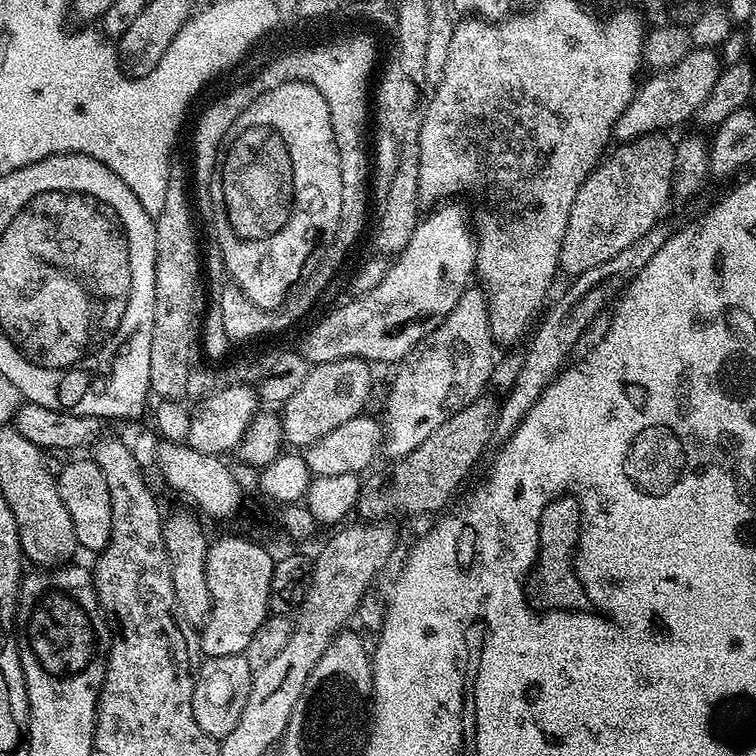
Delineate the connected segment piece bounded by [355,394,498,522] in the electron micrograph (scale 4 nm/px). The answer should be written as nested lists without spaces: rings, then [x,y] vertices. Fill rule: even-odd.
[[[485,394],[470,402],[458,414],[446,418],[422,446],[410,450],[400,460],[392,460],[392,469],[381,484],[372,484],[361,491],[355,511],[359,519],[391,521],[392,516],[416,516],[419,512],[436,512],[449,507],[448,499],[456,487],[468,476],[468,471],[480,460],[484,447],[493,443],[496,431],[498,400],[495,395]],[[445,507],[445,508],[444,508]],[[439,508],[444,508],[440,509]]]

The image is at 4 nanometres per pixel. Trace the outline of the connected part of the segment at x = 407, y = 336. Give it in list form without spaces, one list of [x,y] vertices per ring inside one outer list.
[[[444,202],[439,206],[433,207],[432,212],[423,217],[420,223],[417,224],[414,230],[414,238],[410,238],[410,242],[406,242],[406,246],[398,254],[400,260],[397,264],[393,263],[389,267],[388,273],[385,277],[379,278],[375,281],[374,290],[364,295],[357,295],[355,298],[349,298],[345,304],[337,306],[333,312],[328,312],[304,337],[301,338],[300,344],[298,344],[298,350],[301,352],[306,359],[308,359],[309,365],[315,366],[317,364],[325,364],[326,362],[338,362],[342,358],[358,358],[359,360],[366,360],[369,362],[377,362],[381,360],[382,363],[388,364],[393,362],[399,362],[412,351],[416,345],[423,342],[427,336],[429,336],[433,330],[440,325],[441,322],[446,318],[446,314],[450,314],[450,310],[454,310],[455,304],[458,302],[458,298],[462,298],[462,294],[470,287],[474,280],[474,273],[476,270],[476,237],[473,229],[470,227],[470,216],[463,212],[462,209],[456,205],[456,202]]]

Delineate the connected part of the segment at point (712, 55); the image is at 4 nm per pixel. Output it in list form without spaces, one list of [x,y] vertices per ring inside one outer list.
[[[693,47],[673,68],[666,68],[652,74],[648,81],[637,87],[630,106],[618,118],[614,133],[617,141],[637,140],[639,136],[650,136],[663,133],[664,128],[672,128],[675,124],[684,124],[697,115],[699,108],[710,95],[714,82],[718,81],[722,65],[720,57],[711,48]]]

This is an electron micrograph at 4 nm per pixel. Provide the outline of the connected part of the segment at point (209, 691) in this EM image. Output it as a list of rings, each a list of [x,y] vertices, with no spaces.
[[[242,654],[209,656],[201,661],[195,669],[192,682],[194,722],[198,722],[199,728],[206,730],[210,738],[219,742],[226,738],[226,734],[230,734],[230,730],[234,730],[234,726],[238,726],[238,718],[250,694],[254,665]]]

